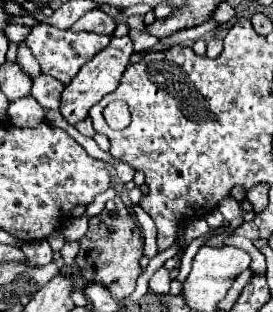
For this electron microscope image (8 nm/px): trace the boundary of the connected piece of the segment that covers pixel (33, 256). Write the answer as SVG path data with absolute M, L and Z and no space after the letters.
M45 239L25 243L21 249L27 255L27 263L35 263L35 265L41 267L41 265L47 265L47 263L53 261L53 257L51 257L53 251L51 251L51 247L49 247L49 243Z

